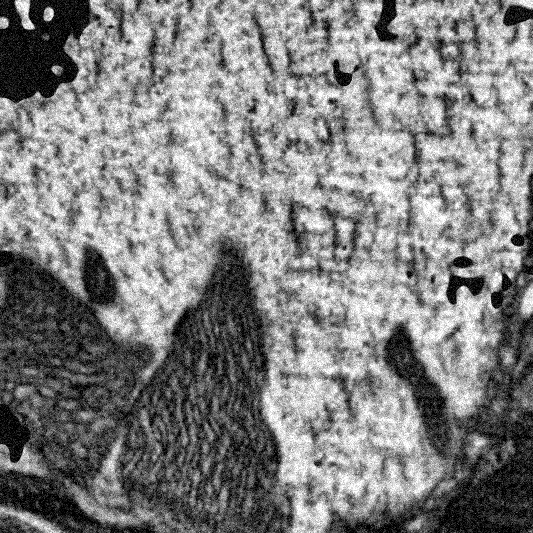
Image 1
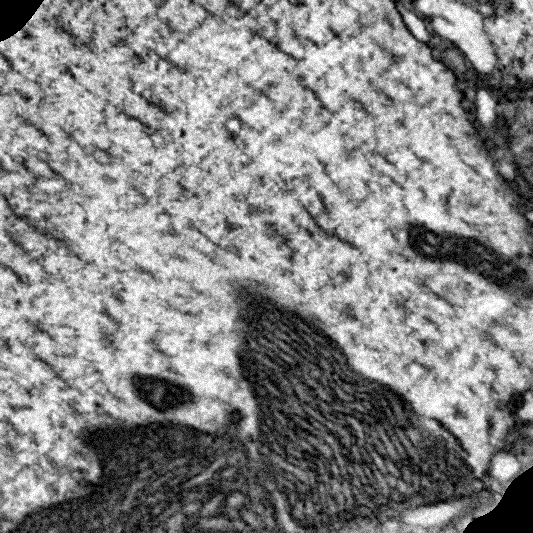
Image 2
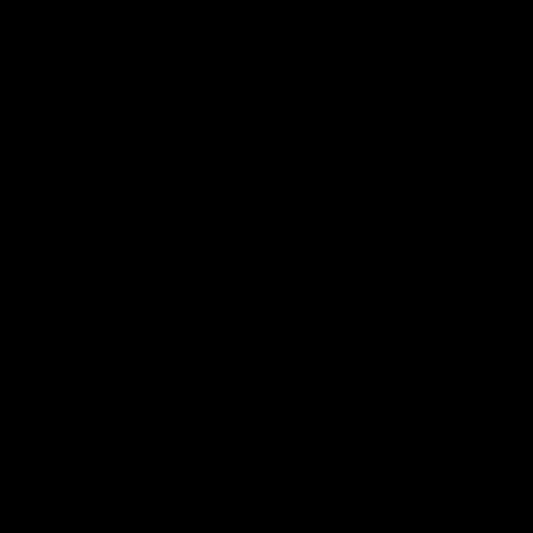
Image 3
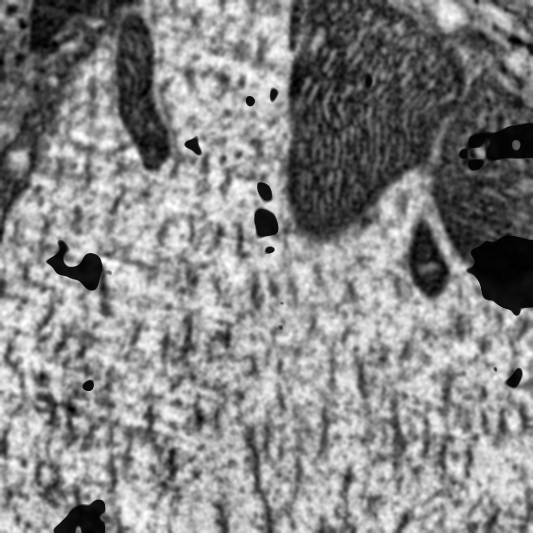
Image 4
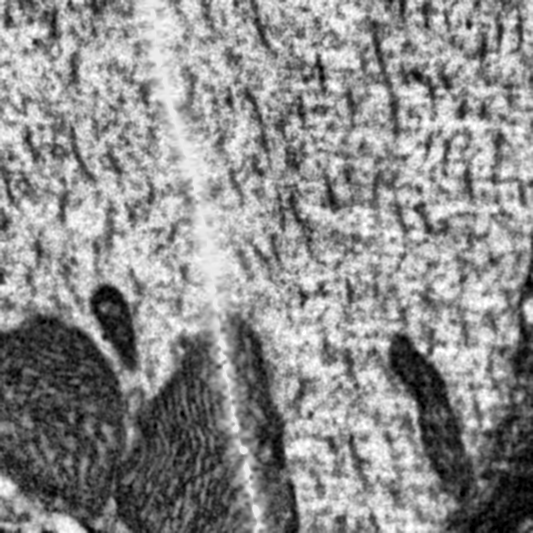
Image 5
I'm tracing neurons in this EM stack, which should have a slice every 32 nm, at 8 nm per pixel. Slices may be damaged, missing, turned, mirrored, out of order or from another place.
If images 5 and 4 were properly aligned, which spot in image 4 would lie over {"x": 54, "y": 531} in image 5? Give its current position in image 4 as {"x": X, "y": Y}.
{"x": 531, "y": 60}

